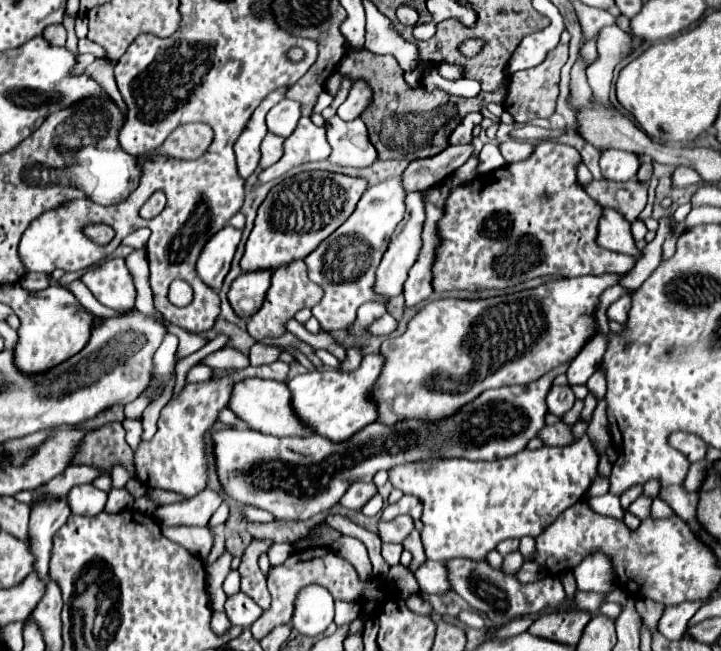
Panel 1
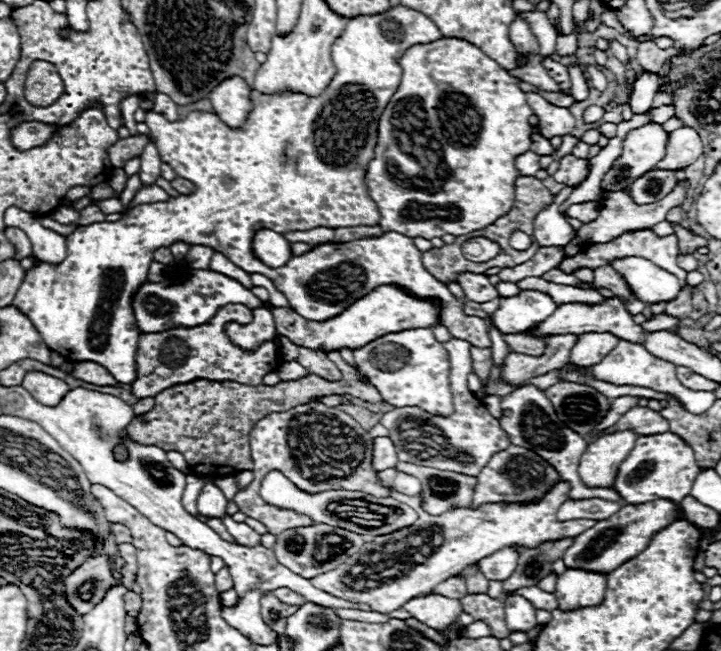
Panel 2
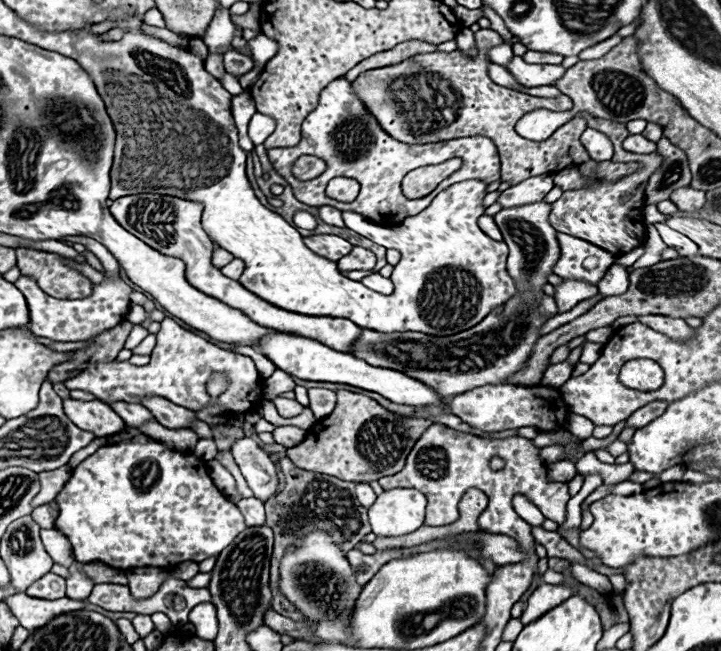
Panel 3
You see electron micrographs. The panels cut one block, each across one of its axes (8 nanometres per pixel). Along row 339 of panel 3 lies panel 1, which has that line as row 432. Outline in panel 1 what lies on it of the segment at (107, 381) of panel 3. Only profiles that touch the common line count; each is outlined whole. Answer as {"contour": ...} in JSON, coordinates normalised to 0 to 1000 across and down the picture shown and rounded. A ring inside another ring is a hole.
{"contour":[[[381,555],[366,562],[344,562],[338,568],[327,568],[308,584],[288,584],[275,590],[258,590],[252,605],[236,614],[222,636],[219,664],[207,677],[196,679],[186,694],[186,713],[190,734],[205,750],[225,750],[241,753],[252,762],[269,762],[286,747],[286,704],[283,704],[283,676],[280,667],[294,657],[302,633],[313,627],[322,590],[347,578],[372,581],[395,588],[401,571],[401,561],[391,555]],[[313,581],[319,599],[313,602]]]}

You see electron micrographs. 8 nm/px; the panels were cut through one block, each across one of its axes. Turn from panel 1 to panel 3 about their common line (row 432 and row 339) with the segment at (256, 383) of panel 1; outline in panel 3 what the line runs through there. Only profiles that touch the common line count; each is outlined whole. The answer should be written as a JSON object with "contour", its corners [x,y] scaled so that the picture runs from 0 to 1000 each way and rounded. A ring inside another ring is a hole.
{"contour":[[[380,513],[369,516],[361,525],[361,538],[383,559],[383,565],[399,571],[402,578],[433,584],[433,587],[458,587],[458,590],[483,590],[502,599],[524,602],[541,618],[549,621],[566,621],[566,624],[594,624],[594,621],[610,621],[616,618],[605,602],[599,602],[585,587],[577,587],[574,581],[566,581],[563,575],[555,575],[549,568],[533,568],[521,562],[510,562],[508,556],[499,556],[488,544],[466,541],[447,525],[419,519],[419,516],[399,516],[399,513]]]}

